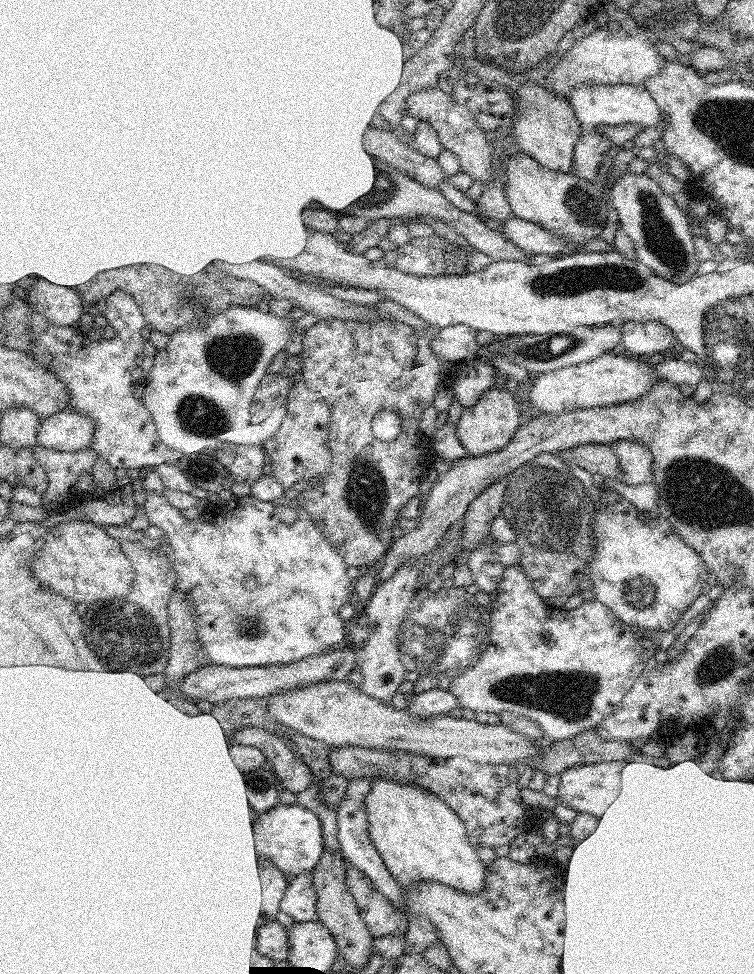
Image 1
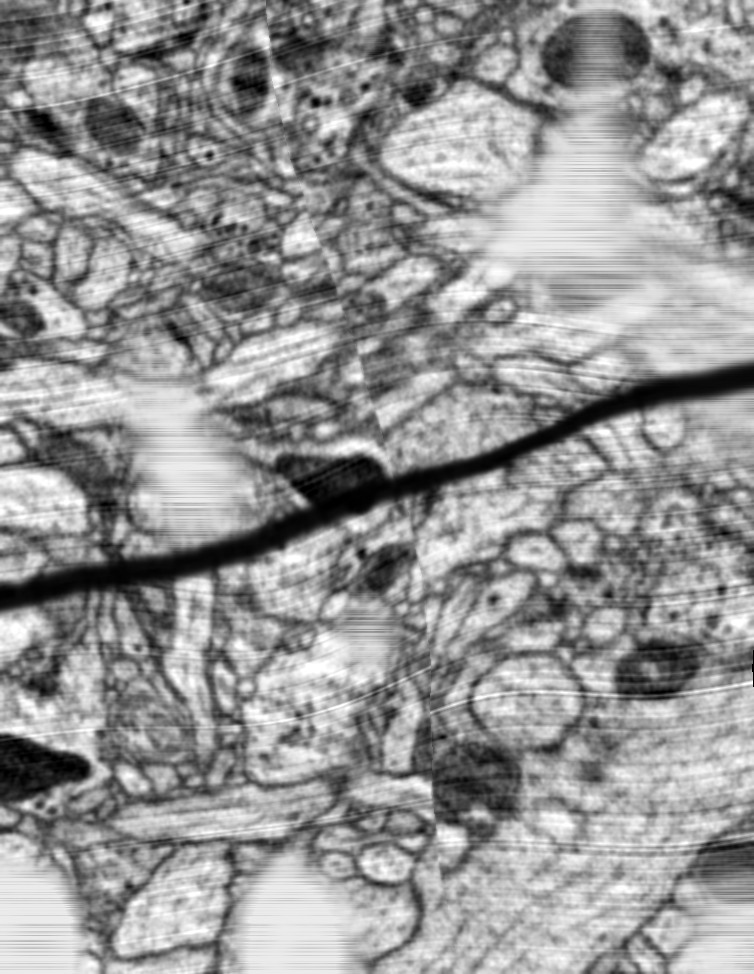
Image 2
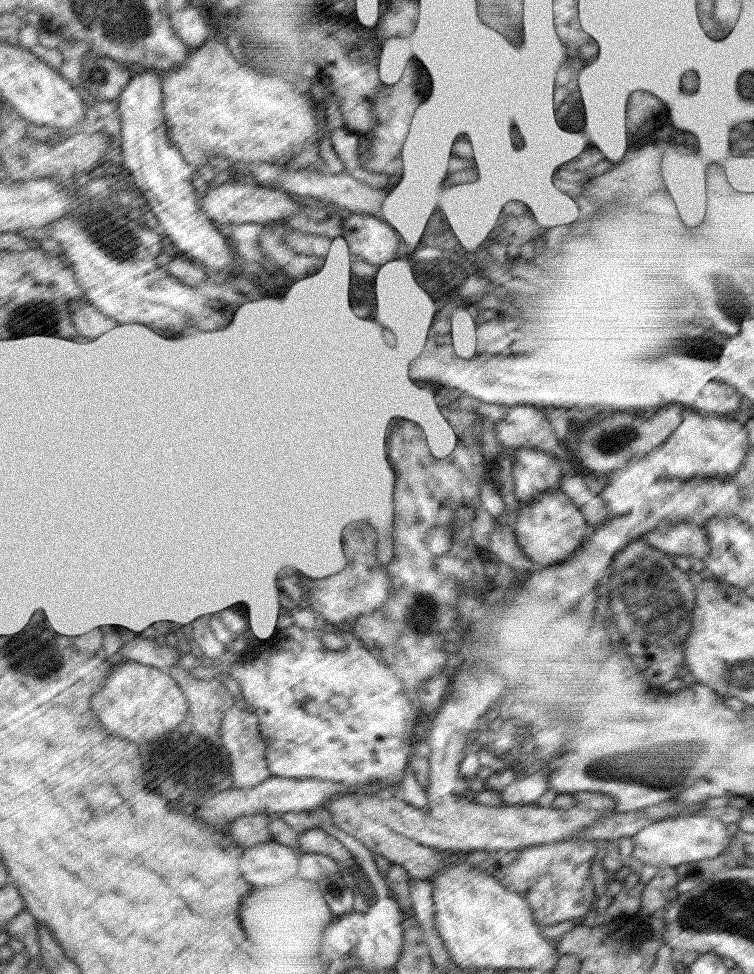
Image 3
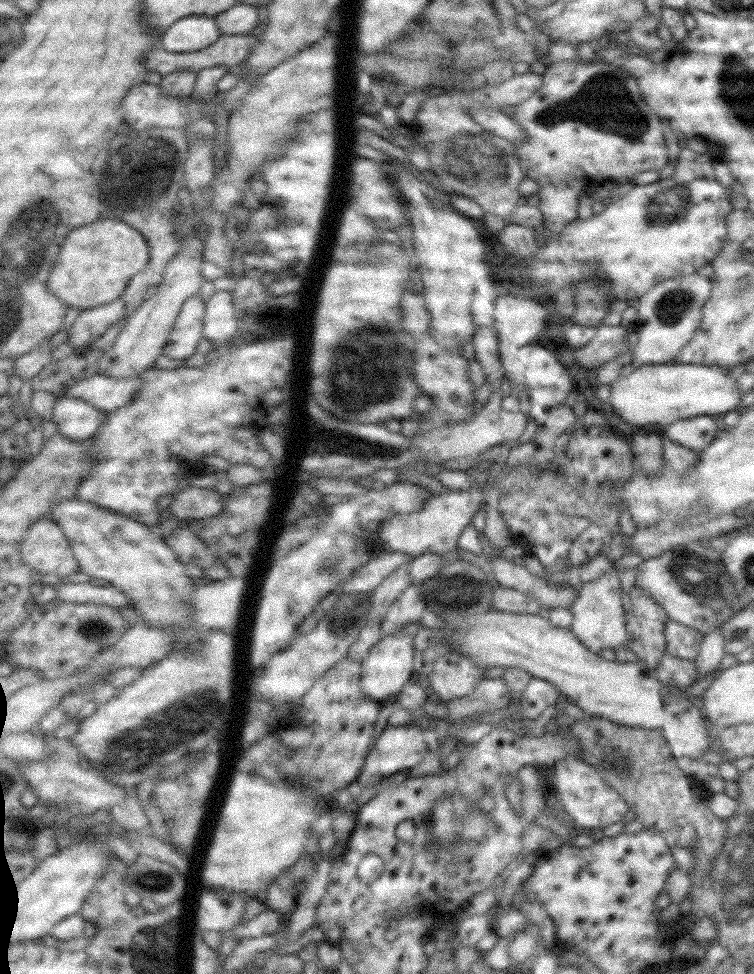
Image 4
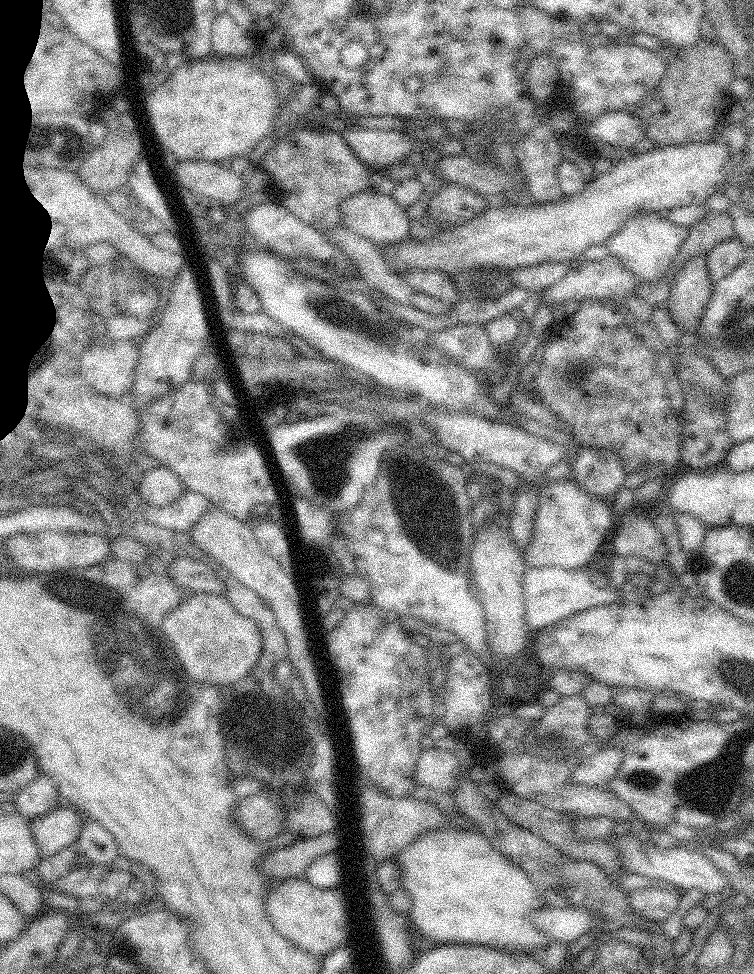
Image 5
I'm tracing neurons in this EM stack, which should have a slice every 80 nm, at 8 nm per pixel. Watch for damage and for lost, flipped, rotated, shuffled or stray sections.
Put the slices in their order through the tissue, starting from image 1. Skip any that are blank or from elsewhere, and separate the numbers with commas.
1, 3, 2, 4, 5

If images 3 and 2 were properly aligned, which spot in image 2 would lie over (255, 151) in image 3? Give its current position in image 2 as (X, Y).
(424, 182)

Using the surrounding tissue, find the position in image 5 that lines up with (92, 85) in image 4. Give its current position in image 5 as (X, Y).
(219, 841)

